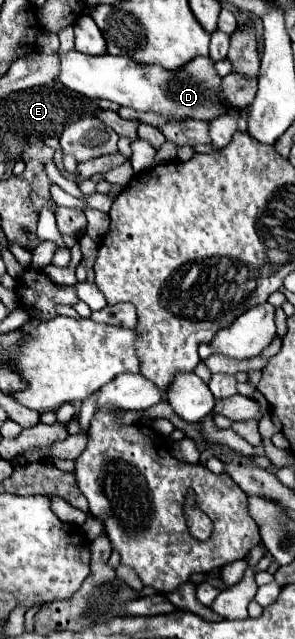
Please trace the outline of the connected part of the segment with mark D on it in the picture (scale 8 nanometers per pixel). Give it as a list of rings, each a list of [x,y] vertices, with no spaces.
[[[71,50],[69,54],[63,54],[61,56],[61,84],[79,92],[79,94],[85,94],[89,98],[105,98],[105,100],[111,100],[119,106],[129,106],[133,110],[141,110],[141,112],[155,112],[155,114],[161,114],[165,118],[199,118],[199,120],[213,120],[217,116],[223,116],[223,114],[231,114],[237,118],[237,130],[245,130],[247,122],[243,122],[243,116],[241,116],[241,110],[235,110],[235,108],[227,108],[223,102],[221,102],[221,96],[219,96],[219,86],[221,86],[221,76],[217,74],[215,70],[215,64],[209,56],[197,56],[193,58],[185,68],[179,68],[175,70],[175,74],[171,70],[165,70],[161,66],[149,66],[149,64],[137,64],[133,58],[127,58],[127,56],[111,56],[111,54],[103,54],[103,56],[87,56],[87,54],[81,54],[77,50]]]

